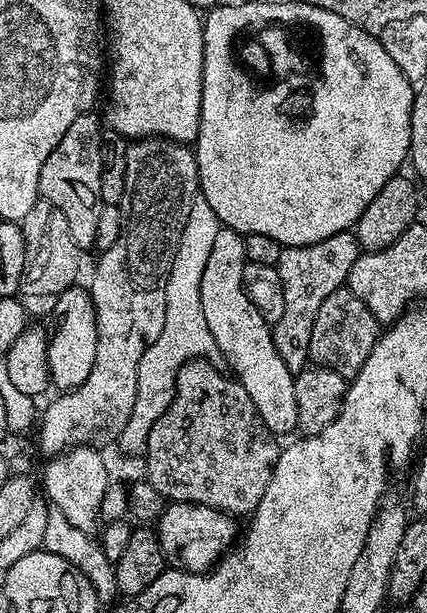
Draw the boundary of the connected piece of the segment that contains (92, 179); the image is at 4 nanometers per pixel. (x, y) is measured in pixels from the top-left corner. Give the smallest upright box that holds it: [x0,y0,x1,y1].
[39,112,103,252]

